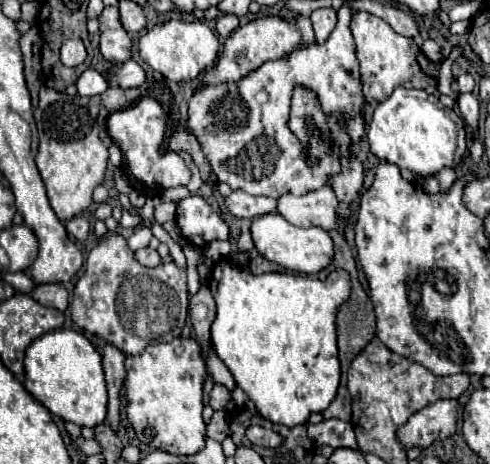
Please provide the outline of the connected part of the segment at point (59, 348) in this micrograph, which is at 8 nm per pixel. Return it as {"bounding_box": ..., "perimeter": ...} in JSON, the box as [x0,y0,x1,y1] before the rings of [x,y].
{"bounding_box":[25,329,107,427],"perimeter":[[[55,329],[37,337],[25,351],[25,389],[53,415],[81,427],[97,427],[107,415],[107,389],[101,355],[91,341],[71,329]]]}

